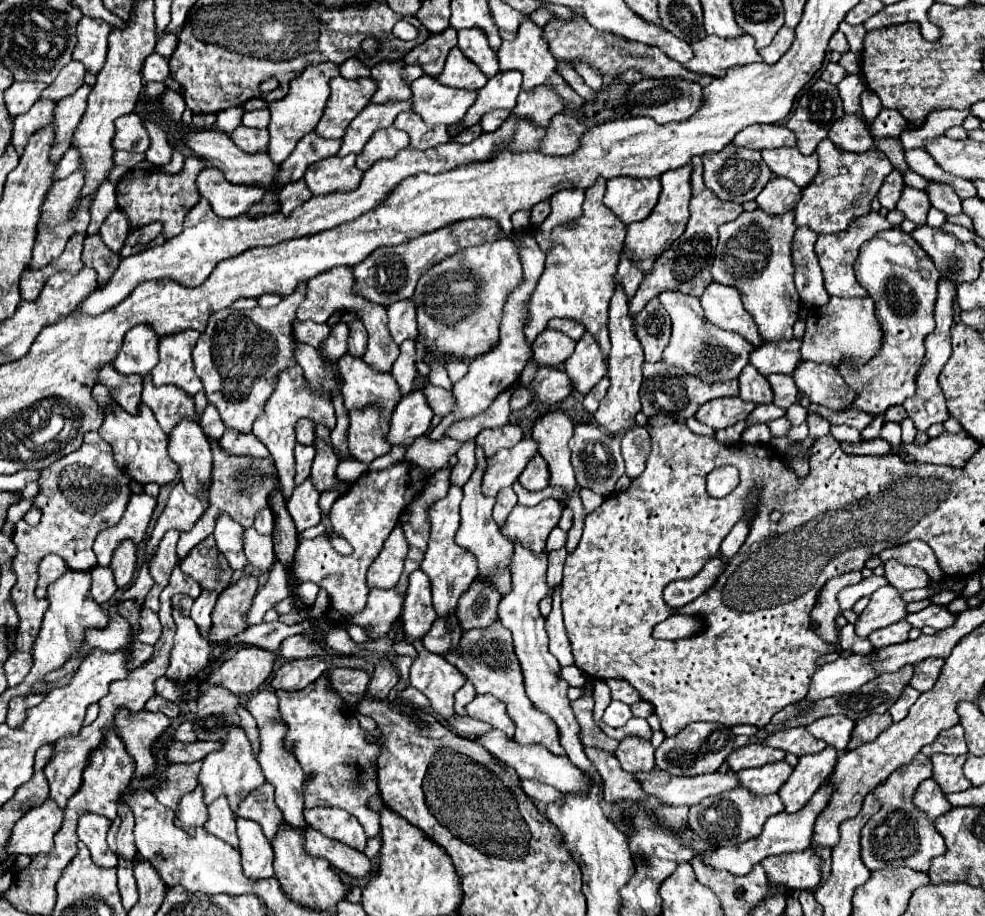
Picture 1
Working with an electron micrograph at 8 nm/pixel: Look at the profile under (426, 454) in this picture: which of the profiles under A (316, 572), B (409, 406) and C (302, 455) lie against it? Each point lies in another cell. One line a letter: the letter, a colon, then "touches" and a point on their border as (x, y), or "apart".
A: touches (418, 464)
B: touches (416, 439)
C: apart

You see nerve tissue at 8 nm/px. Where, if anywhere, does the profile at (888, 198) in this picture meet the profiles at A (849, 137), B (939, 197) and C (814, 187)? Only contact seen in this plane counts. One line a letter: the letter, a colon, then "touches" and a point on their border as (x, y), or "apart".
A: apart
B: apart
C: touches (883, 181)

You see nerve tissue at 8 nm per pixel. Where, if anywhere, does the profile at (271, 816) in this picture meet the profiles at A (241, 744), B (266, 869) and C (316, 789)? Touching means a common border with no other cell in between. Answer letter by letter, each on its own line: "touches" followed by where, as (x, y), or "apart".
A: touches (247, 794)
B: touches (257, 823)
C: apart

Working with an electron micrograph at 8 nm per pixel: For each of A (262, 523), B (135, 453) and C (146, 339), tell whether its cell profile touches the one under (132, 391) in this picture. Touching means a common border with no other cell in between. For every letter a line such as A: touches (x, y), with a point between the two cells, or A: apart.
A: apart
B: touches (117, 401)
C: touches (124, 373)

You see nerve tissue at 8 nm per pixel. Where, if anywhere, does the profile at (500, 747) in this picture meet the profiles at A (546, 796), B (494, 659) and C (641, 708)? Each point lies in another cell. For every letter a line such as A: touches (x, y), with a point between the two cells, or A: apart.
A: touches (543, 783)
B: touches (539, 745)
C: apart

